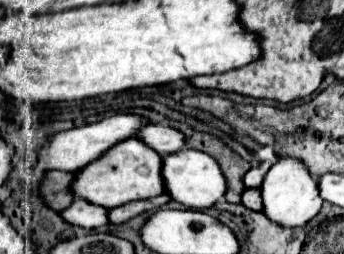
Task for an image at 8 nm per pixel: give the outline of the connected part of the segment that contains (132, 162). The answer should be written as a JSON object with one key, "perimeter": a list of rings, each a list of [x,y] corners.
{"perimeter":[[[128,138],[126,142],[118,142],[118,146],[106,150],[106,154],[102,154],[102,158],[96,158],[90,166],[76,170],[72,182],[72,194],[90,204],[116,208],[130,200],[144,200],[164,194],[164,182],[160,170],[162,170],[162,158],[140,140],[136,142],[136,138]]]}

